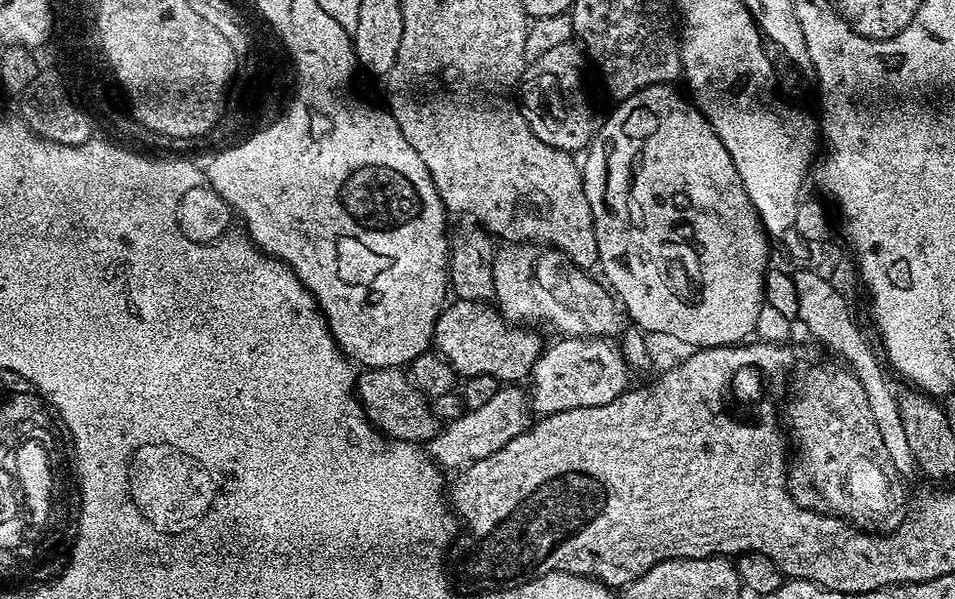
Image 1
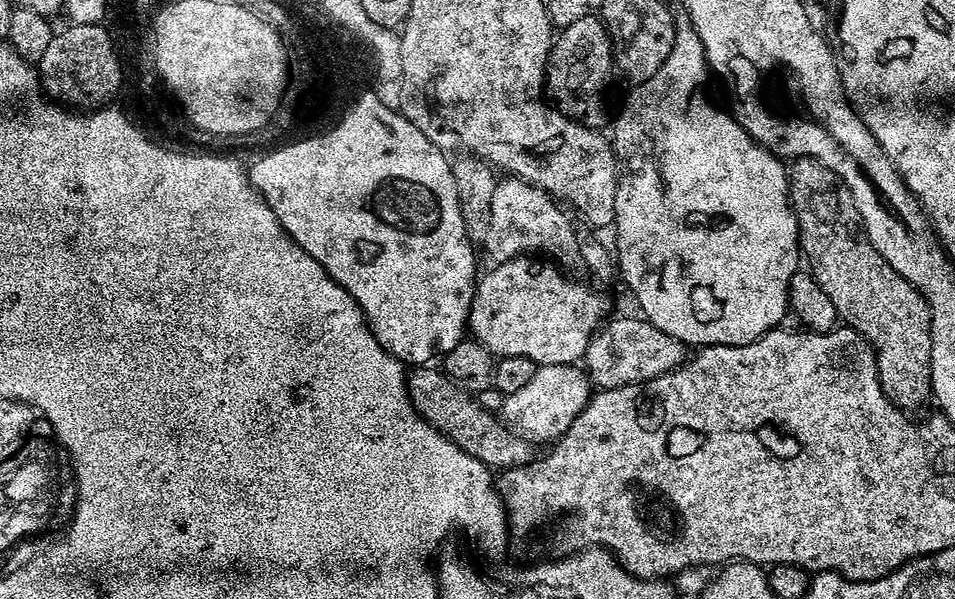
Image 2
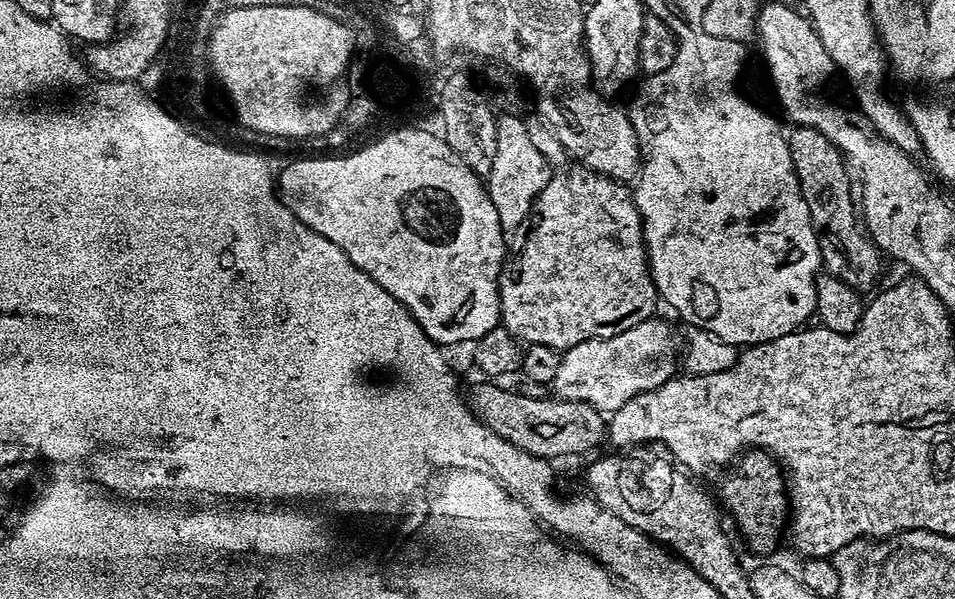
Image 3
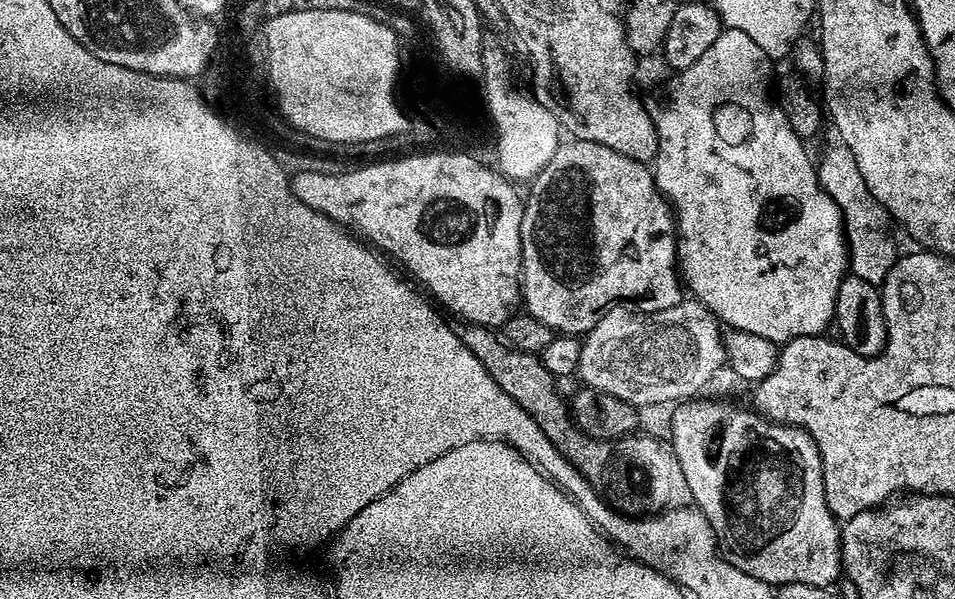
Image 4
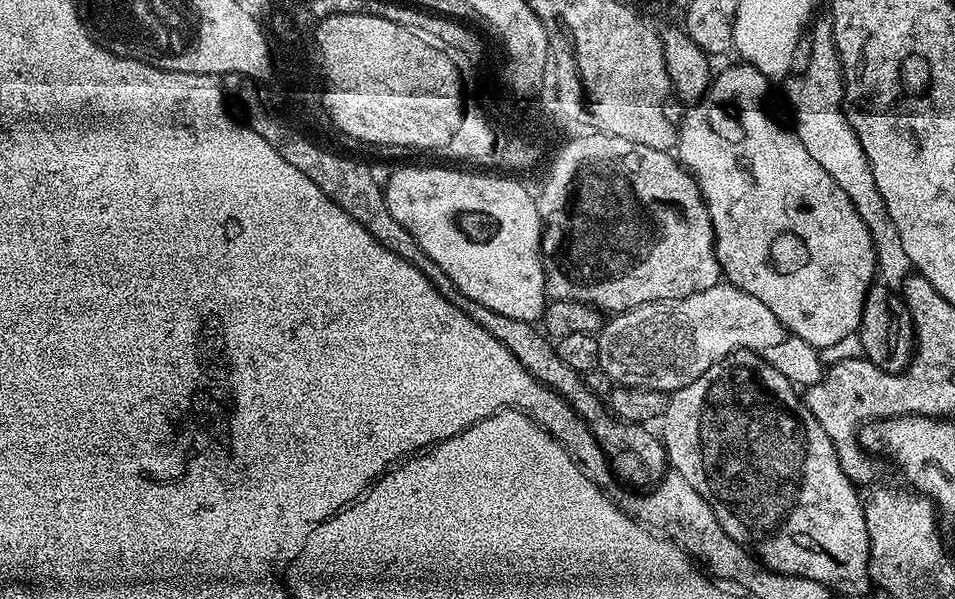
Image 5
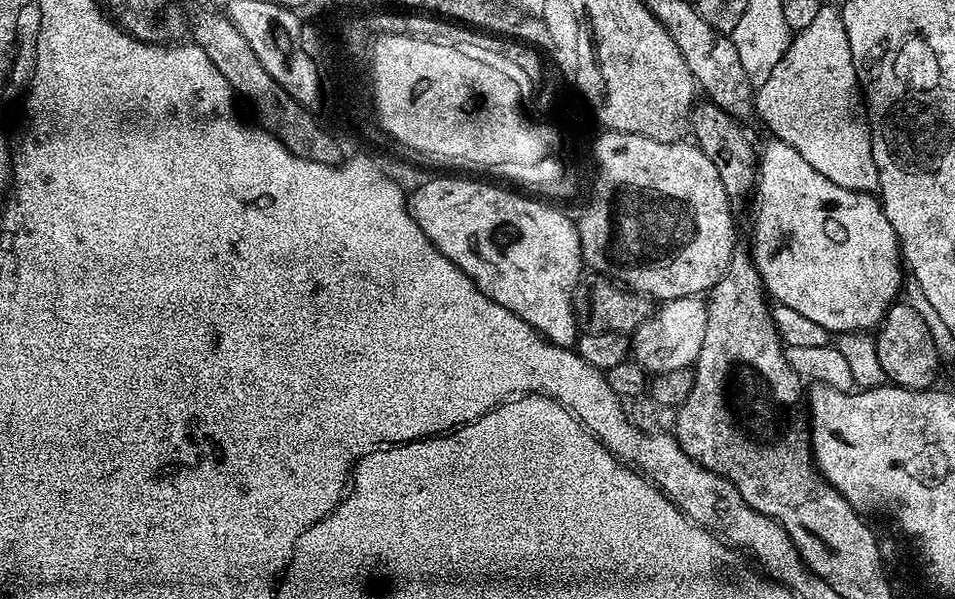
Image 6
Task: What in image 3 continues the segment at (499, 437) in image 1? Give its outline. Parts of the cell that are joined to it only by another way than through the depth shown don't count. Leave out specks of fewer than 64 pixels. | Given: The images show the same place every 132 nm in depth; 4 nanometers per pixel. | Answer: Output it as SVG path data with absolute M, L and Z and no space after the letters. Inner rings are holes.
M659 318L643 320L613 336L595 336L561 355L558 374L550 388L562 400L586 402L598 411L617 412L630 398L671 380L678 372L678 356L672 353L672 332Z

